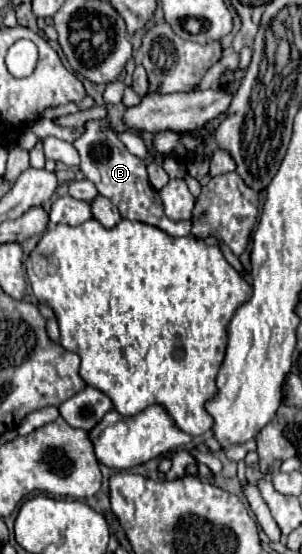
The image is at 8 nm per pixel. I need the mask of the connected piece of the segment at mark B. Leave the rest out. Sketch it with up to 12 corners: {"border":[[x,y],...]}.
{"border":[[108,117],[86,121],[72,145],[80,171],[124,219],[172,237],[146,163],[132,155]]}

